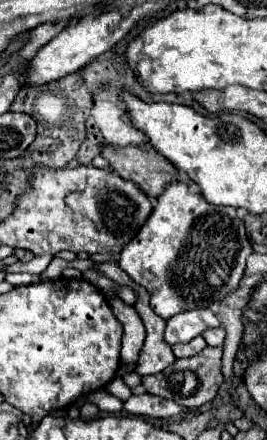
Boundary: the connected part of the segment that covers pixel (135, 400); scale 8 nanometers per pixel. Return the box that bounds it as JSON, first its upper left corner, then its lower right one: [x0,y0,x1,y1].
[125,393,183,419]

